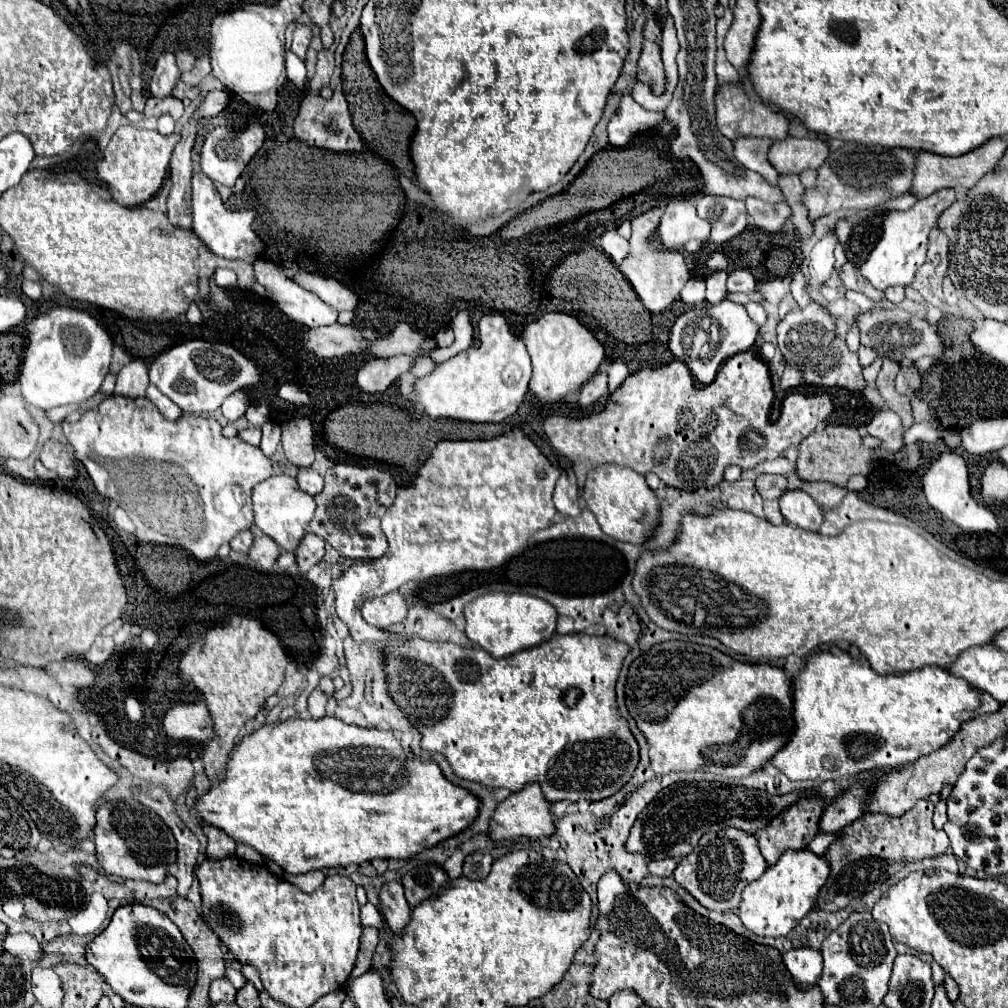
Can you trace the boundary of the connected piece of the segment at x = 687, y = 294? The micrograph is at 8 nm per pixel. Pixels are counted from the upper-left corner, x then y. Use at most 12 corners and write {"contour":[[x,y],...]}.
{"contour":[[691,278],[681,290],[685,304],[705,300],[705,282]]}

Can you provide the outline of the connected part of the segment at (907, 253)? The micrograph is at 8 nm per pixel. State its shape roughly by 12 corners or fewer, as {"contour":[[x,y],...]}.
{"contour":[[939,190],[883,214],[881,240],[861,264],[877,288],[909,286],[929,232],[955,202]]}

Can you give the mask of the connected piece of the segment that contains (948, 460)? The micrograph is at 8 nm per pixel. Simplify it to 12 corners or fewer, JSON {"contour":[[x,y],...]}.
{"contour":[[941,454],[923,476],[927,502],[965,532],[997,520],[969,494],[967,464]]}

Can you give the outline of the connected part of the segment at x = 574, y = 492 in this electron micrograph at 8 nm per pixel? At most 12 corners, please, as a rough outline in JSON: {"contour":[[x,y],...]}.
{"contour":[[565,470],[557,480],[553,502],[563,516],[575,518],[579,486]]}

